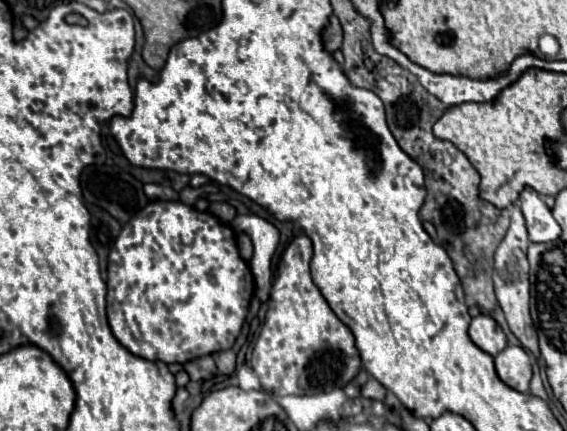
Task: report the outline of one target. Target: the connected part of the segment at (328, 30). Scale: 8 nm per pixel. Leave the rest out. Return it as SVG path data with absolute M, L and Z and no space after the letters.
M335 16L329 18L329 26L323 28L321 32L321 38L323 38L323 46L329 54L333 54L335 50L341 48L341 42L343 42L343 32L341 32L341 24Z

